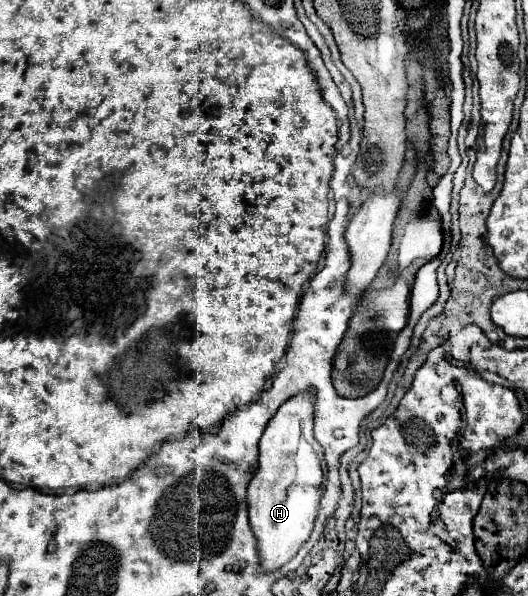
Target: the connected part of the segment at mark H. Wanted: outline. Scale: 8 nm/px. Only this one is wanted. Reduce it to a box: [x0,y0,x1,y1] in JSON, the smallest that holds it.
[248,395,324,569]

